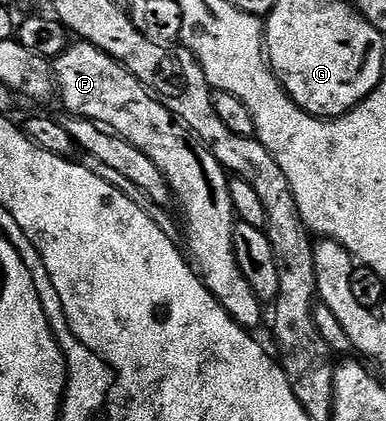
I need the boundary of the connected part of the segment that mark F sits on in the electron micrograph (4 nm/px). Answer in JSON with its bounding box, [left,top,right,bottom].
[53,41,264,329]

